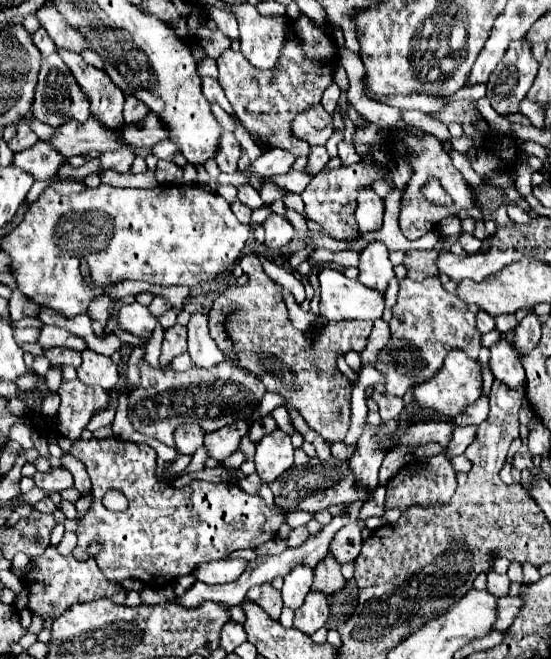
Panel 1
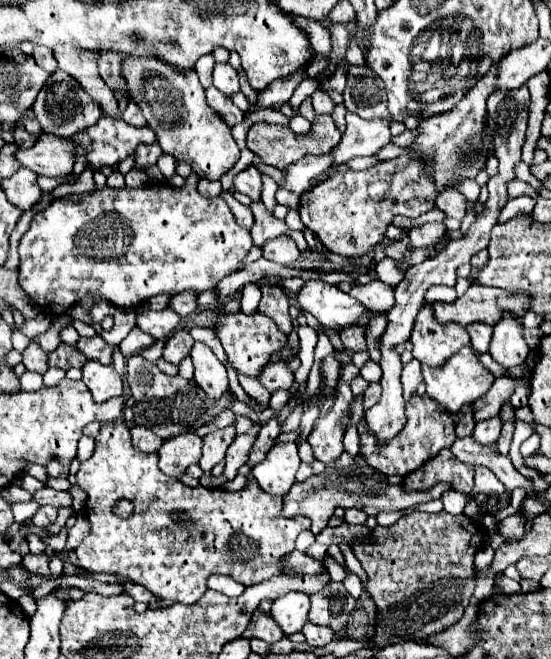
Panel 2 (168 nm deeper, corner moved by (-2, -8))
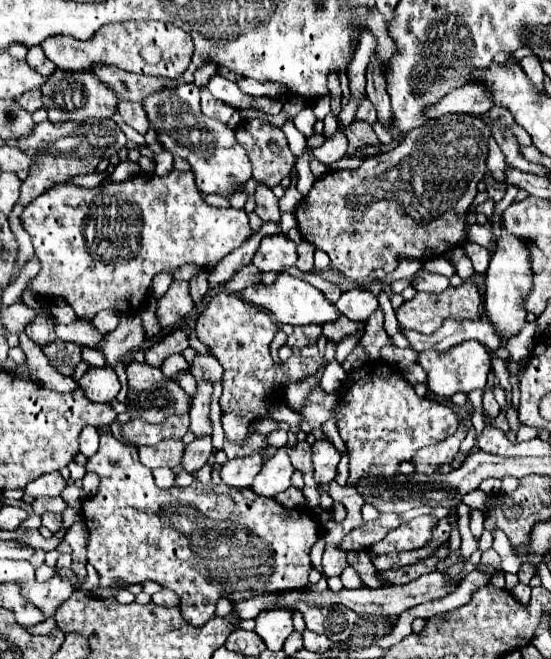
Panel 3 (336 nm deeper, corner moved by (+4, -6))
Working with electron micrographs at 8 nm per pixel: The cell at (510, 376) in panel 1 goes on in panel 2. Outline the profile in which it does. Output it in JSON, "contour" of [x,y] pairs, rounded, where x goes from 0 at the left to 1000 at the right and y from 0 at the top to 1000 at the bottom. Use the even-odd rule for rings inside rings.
{"contour":[[[913,478],[913,484],[895,499],[898,502],[887,524],[887,539],[917,560],[942,557],[960,536],[960,527],[946,505],[949,493],[935,481]]]}

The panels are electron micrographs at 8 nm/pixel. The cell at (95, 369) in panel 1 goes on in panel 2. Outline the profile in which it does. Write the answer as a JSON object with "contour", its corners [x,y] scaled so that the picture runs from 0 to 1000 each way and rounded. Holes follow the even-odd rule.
{"contour":[[[158,548],[151,557],[151,581],[162,587],[176,612],[194,608],[223,596],[223,581],[205,554],[180,554],[180,548]]]}

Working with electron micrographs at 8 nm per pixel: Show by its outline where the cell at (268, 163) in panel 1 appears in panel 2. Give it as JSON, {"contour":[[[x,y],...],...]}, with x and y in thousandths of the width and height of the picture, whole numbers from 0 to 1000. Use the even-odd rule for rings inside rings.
{"contour":[[[557,235],[535,244],[535,250],[521,250],[521,256],[514,256],[514,278],[506,284],[546,296],[561,287],[561,275],[593,259],[597,253],[601,253],[601,235],[583,238]]]}

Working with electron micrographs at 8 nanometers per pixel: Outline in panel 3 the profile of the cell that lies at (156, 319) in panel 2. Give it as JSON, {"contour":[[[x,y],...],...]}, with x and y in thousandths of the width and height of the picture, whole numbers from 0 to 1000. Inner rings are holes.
{"contour":[[[314,426],[307,442],[289,454],[285,481],[296,499],[318,496],[350,469],[350,454],[343,448],[339,426]]]}

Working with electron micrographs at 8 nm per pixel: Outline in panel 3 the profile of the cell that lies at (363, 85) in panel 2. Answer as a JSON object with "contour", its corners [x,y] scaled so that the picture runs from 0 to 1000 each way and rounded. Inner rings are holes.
{"contour":[[[659,147],[652,153],[652,162],[648,162],[648,181],[659,181],[666,187],[681,187],[684,184],[684,175],[681,175],[681,162],[670,156],[666,147]]]}

